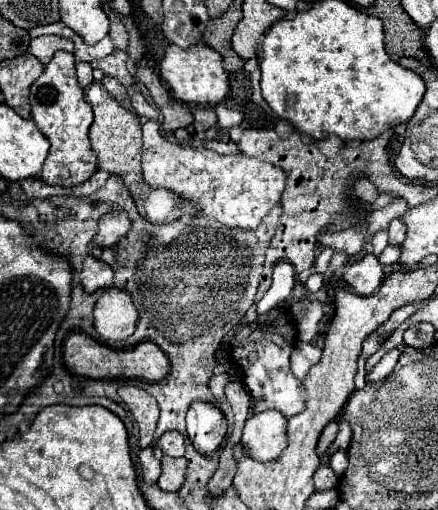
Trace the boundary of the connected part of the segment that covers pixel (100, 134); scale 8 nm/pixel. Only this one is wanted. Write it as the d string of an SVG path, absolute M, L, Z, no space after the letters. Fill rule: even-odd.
M93 83L91 87L85 89L85 101L93 107L93 115L95 121L89 129L89 139L91 139L91 147L97 153L97 165L113 175L119 175L119 179L125 183L125 187L129 189L139 213L143 217L147 217L145 211L145 201L149 197L149 193L153 189L149 189L143 183L141 177L141 149L143 149L143 141L141 141L141 125L139 125L139 117L127 109L123 109L107 91L101 83Z

